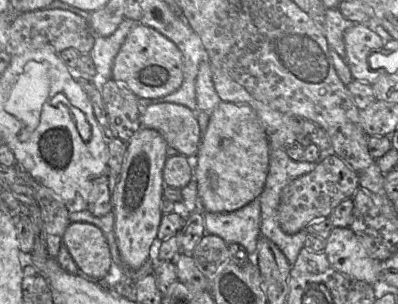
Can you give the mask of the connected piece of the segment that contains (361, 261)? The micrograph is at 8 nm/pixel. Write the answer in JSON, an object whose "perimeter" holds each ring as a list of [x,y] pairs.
{"perimeter":[[[334,228],[326,242],[325,254],[336,271],[373,287],[378,280],[378,265],[350,228]]]}

